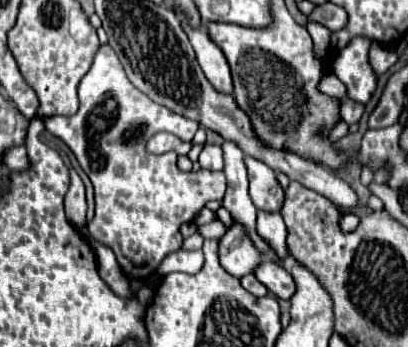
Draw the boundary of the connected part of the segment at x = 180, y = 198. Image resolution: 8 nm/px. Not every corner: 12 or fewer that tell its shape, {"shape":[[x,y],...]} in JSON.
{"shape":[[100,46],[74,116],[44,118],[94,186],[86,224],[130,280],[182,246],[224,172],[146,152],[200,124]]}

